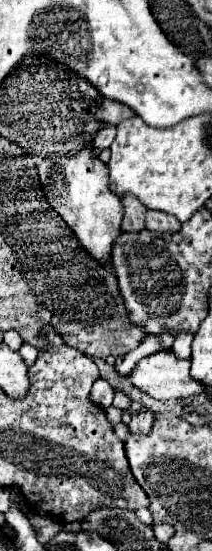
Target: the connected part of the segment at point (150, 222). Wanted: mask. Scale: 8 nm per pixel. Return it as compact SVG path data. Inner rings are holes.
M147 211L147 229L153 233L177 233L181 229L181 223L161 211Z

